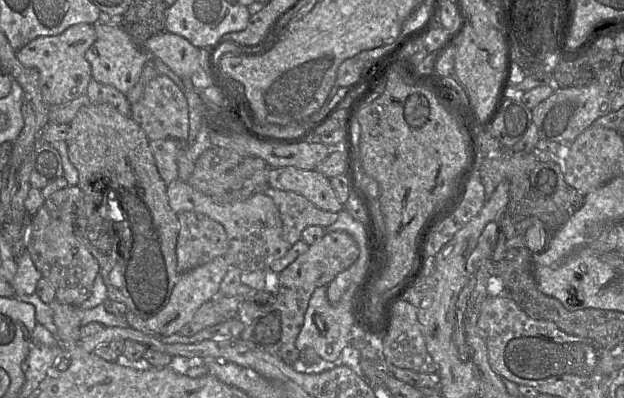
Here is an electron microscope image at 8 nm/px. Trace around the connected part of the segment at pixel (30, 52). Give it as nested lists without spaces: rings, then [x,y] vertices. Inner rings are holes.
[[[76,24],[56,36],[40,36],[16,51],[17,59],[26,67],[39,72],[39,83],[48,105],[61,105],[86,94],[92,79],[91,65],[85,59],[86,51],[96,41],[91,24]]]

